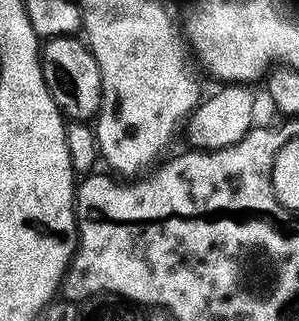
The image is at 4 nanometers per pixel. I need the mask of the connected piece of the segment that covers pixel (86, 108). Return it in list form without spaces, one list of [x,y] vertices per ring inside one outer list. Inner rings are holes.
[[[75,35],[46,38],[39,51],[41,75],[45,75],[45,87],[49,87],[49,95],[53,95],[53,103],[57,103],[64,118],[90,122],[101,103],[101,71],[94,52],[90,48],[87,50],[88,42],[79,39]]]

